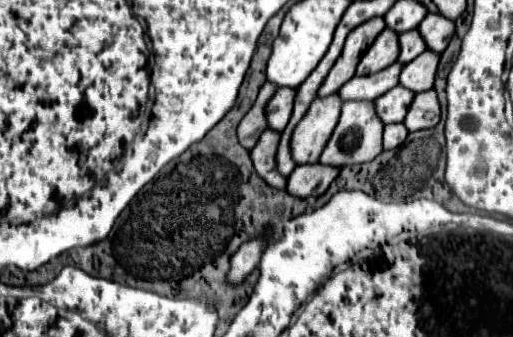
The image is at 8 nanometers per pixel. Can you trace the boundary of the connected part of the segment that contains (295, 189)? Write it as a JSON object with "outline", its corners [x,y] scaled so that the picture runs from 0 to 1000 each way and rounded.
{"outline":[[[583,490],[571,501],[571,513],[559,525],[559,567],[563,579],[575,579],[579,591],[602,591],[630,579],[645,537],[661,519],[661,501],[634,496],[634,490]]]}

